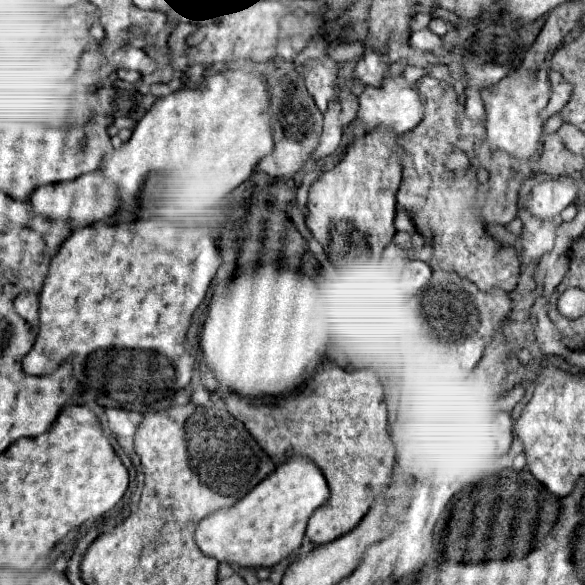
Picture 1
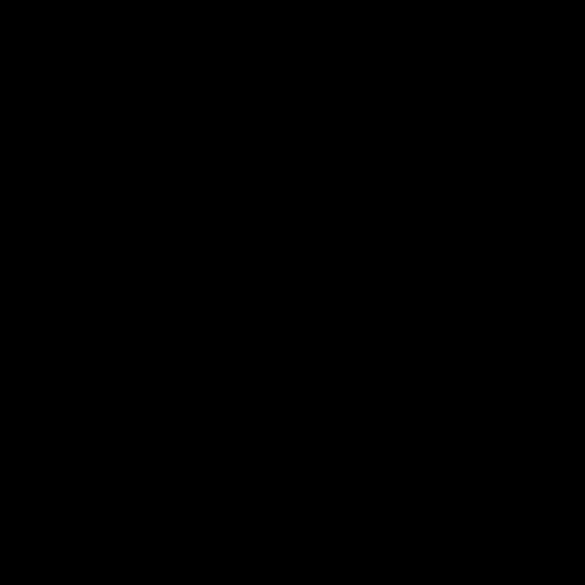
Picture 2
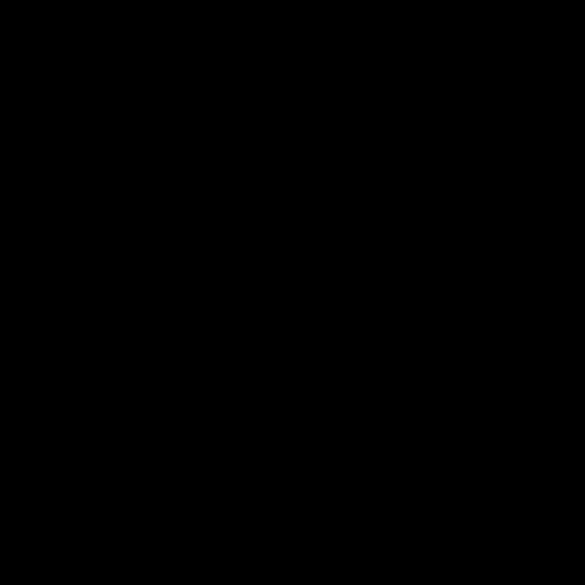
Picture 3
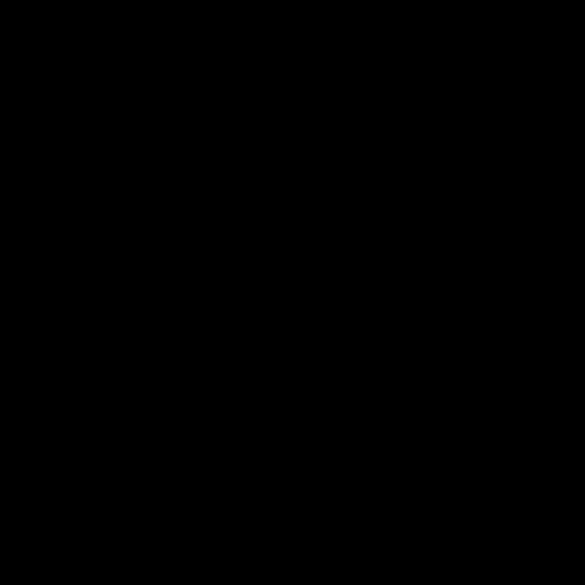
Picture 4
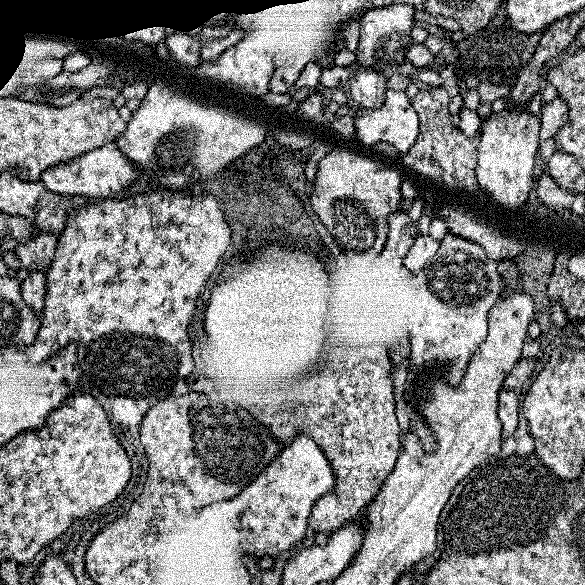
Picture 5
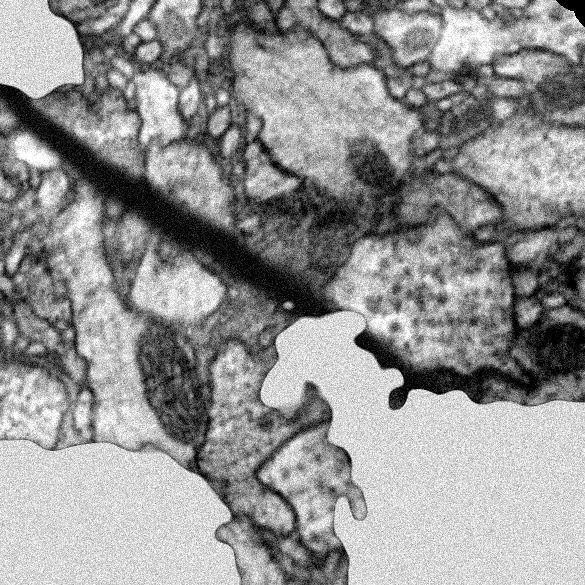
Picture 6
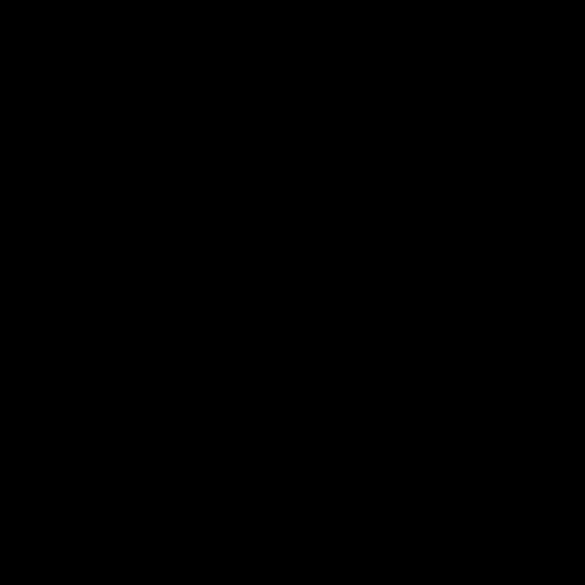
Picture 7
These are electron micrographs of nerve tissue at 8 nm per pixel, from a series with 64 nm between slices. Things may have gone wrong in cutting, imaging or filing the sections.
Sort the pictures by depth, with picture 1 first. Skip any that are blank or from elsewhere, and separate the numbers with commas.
1, 5, 6

